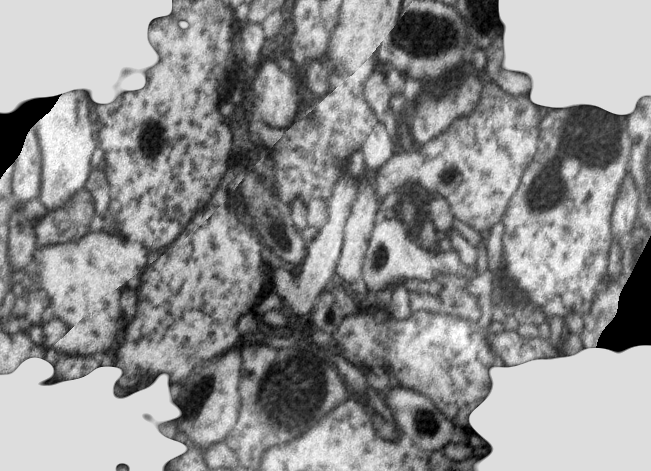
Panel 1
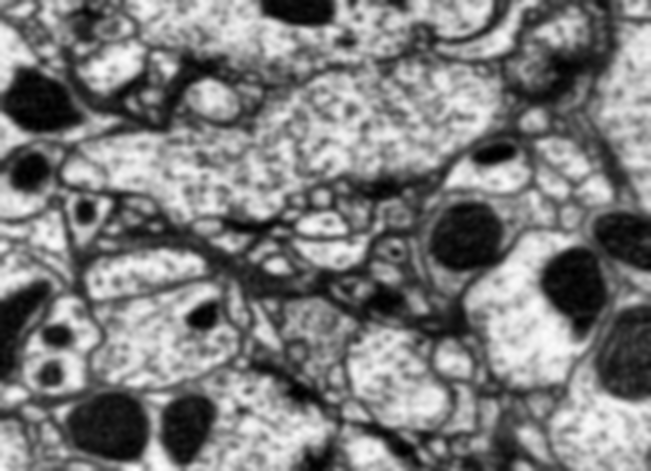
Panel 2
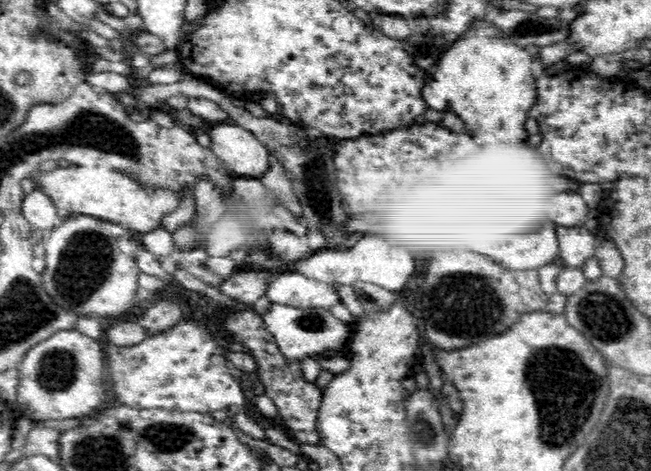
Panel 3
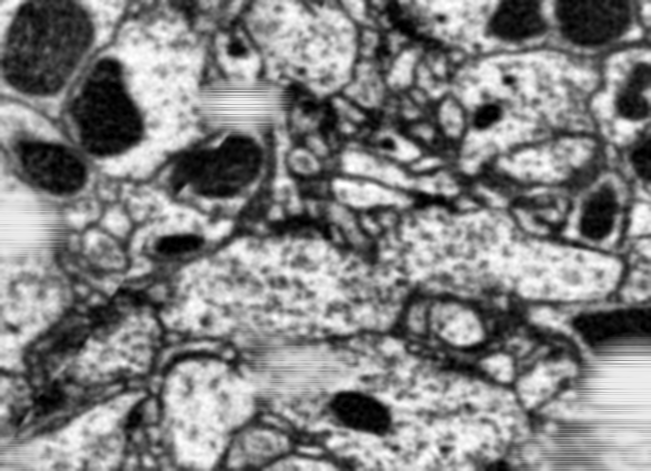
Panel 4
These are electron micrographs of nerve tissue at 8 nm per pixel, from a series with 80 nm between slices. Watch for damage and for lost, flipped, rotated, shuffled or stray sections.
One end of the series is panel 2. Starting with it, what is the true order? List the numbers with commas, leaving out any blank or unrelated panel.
2, 4, 1, 3

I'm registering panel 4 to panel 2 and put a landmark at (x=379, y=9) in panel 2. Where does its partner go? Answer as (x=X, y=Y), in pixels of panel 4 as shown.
(x=280, y=400)

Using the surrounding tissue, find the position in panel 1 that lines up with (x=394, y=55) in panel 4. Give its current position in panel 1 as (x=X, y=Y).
(x=464, y=285)

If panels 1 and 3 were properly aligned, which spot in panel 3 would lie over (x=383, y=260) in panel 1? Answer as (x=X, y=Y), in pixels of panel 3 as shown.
(x=305, y=326)

